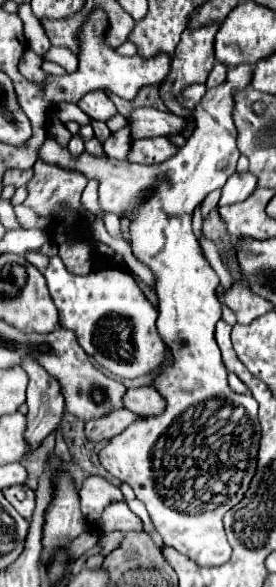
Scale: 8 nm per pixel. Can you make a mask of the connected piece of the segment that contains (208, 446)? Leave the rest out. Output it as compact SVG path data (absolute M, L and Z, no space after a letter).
M242 64L228 70L228 78L224 84L208 90L200 104L194 108L196 130L190 134L190 140L180 152L154 166L142 166L134 162L120 162L112 158L98 158L88 152L74 158L67 148L62 147L48 132L39 158L50 164L62 166L64 169L76 170L87 179L98 180L98 200L102 210L114 212L124 218L130 208L130 244L138 262L148 266L156 280L158 294L158 334L170 346L174 356L172 366L166 366L162 374L156 378L154 386L166 398L168 406L162 416L140 418L132 426L128 426L122 434L114 436L98 454L100 464L116 476L120 482L130 484L136 498L146 504L150 520L156 532L162 536L166 546L176 548L190 560L200 566L220 566L224 564L232 548L226 540L226 532L222 526L222 516L236 506L256 470L256 452L260 440L260 424L258 424L258 402L252 394L236 394L230 390L226 380L226 368L220 358L220 348L214 338L214 326L222 316L220 302L216 298L218 276L210 268L210 264L200 254L198 240L192 232L192 212L204 200L204 196L216 188L222 188L224 182L236 172L238 162L238 134L232 120L234 94L246 88L252 82L252 66Z

